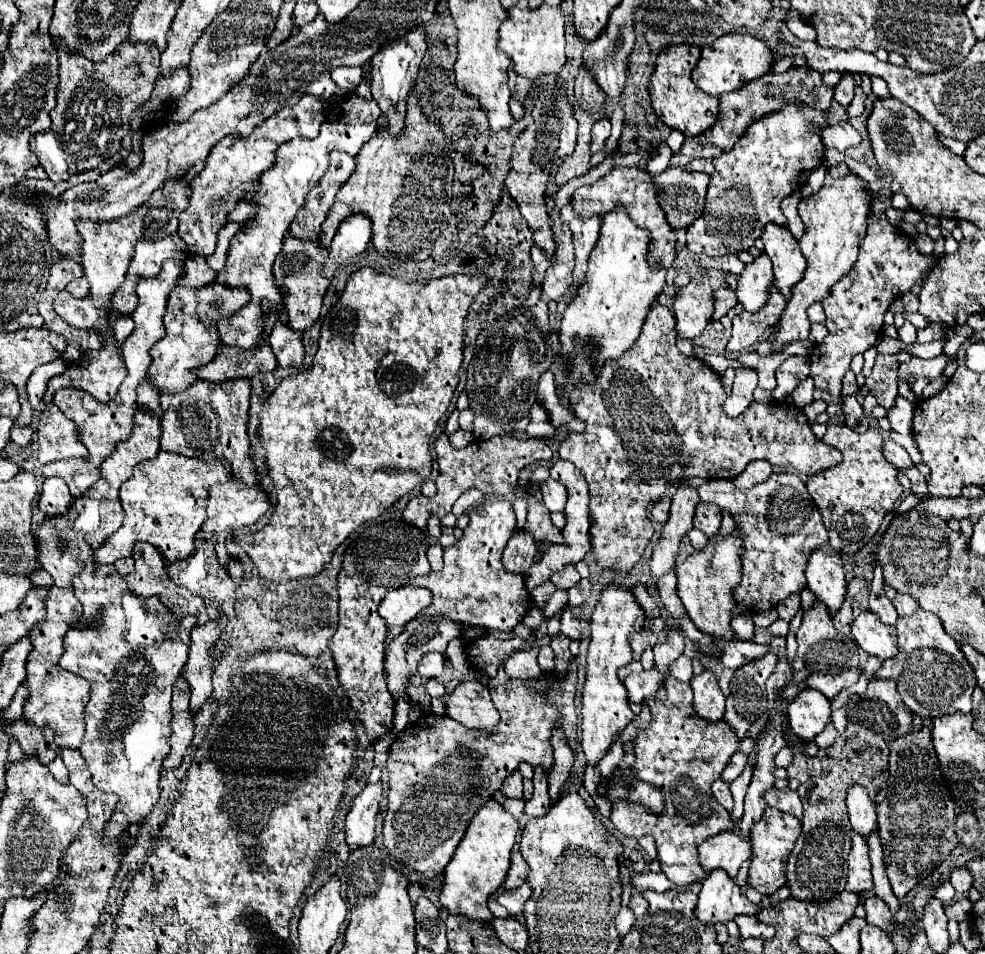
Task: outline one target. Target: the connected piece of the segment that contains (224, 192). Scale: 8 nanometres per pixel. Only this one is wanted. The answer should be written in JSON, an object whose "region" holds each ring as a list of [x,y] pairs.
{"region":[[[302,97],[294,107],[284,107],[276,111],[272,117],[262,121],[248,137],[240,137],[238,133],[226,135],[220,143],[210,151],[204,169],[192,179],[192,197],[190,207],[180,213],[178,235],[186,241],[190,255],[212,255],[216,249],[216,235],[226,225],[226,217],[234,211],[236,203],[244,199],[246,193],[258,193],[258,177],[274,165],[276,149],[290,141],[292,137],[308,137],[314,139],[320,133],[320,125],[326,121],[330,113],[330,103],[318,97]]]}

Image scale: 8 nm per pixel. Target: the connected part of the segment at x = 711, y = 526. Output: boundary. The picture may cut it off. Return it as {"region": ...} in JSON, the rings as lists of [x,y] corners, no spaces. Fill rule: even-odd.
{"region":[[[700,503],[696,507],[696,513],[694,513],[694,519],[692,519],[692,525],[696,529],[700,529],[702,533],[706,533],[706,537],[712,537],[718,527],[720,527],[720,521],[722,521],[722,509],[718,505],[712,505],[712,503]]]}

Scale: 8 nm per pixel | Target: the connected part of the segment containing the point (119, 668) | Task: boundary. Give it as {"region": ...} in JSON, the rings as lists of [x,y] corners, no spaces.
{"region":[[[94,557],[84,565],[82,573],[78,577],[74,577],[74,593],[78,597],[78,601],[82,603],[84,607],[84,613],[82,617],[84,619],[92,619],[94,613],[102,613],[102,621],[96,625],[96,627],[84,627],[84,629],[70,629],[70,633],[66,633],[64,637],[64,655],[60,657],[60,665],[70,671],[70,673],[76,673],[80,677],[84,677],[86,681],[90,681],[90,701],[84,709],[84,715],[86,715],[86,735],[82,739],[82,745],[80,745],[80,753],[84,755],[86,759],[86,765],[92,773],[92,781],[98,789],[102,791],[110,791],[110,793],[116,793],[120,799],[118,799],[118,805],[116,805],[116,811],[112,815],[112,819],[106,823],[104,827],[104,843],[106,841],[116,841],[122,835],[122,831],[138,831],[142,827],[142,821],[144,817],[148,815],[148,811],[154,807],[154,803],[158,801],[158,781],[160,781],[160,769],[162,769],[162,761],[164,757],[168,755],[170,751],[170,717],[172,717],[172,709],[170,709],[170,699],[172,699],[172,689],[174,689],[174,681],[176,677],[182,673],[182,667],[184,663],[188,661],[188,647],[190,647],[190,629],[196,625],[196,617],[194,615],[186,615],[182,619],[174,617],[168,613],[168,609],[162,605],[162,601],[158,597],[138,597],[138,595],[132,595],[126,581],[118,575],[118,571],[114,569],[114,565],[96,565]]]}

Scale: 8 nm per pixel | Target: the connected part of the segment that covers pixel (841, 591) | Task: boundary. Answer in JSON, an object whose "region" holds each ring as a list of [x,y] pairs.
{"region":[[[824,543],[820,549],[816,549],[810,555],[808,567],[806,567],[806,579],[808,589],[826,603],[826,611],[834,617],[844,603],[846,597],[846,577],[844,577],[844,565],[838,551],[830,547],[830,543]]]}

